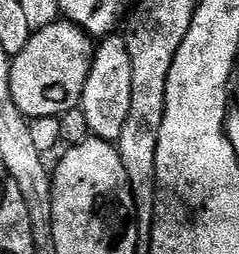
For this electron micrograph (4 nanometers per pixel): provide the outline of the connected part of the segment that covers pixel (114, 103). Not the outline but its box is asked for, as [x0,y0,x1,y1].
[80,33,132,144]

